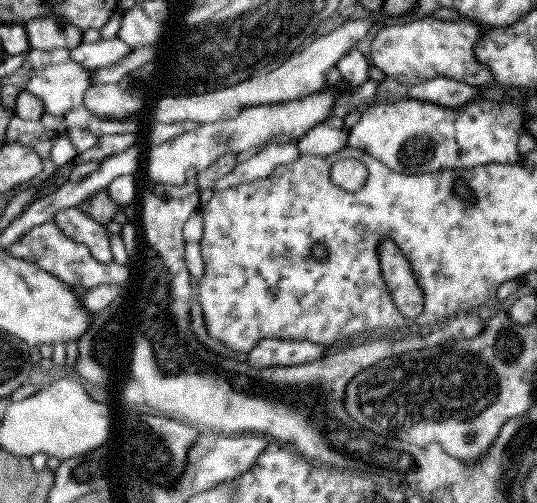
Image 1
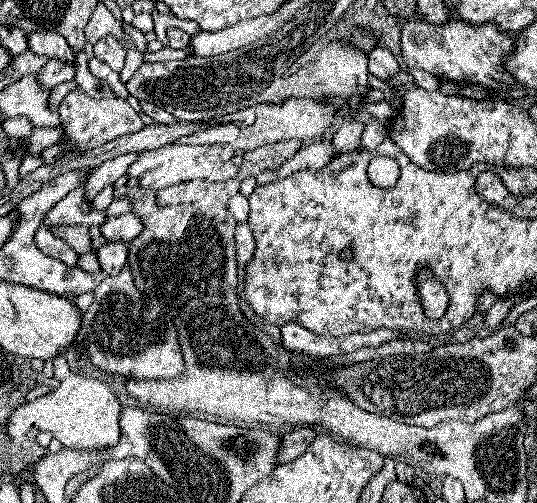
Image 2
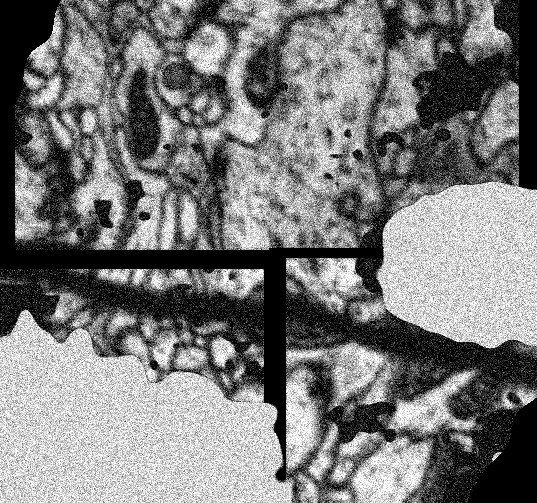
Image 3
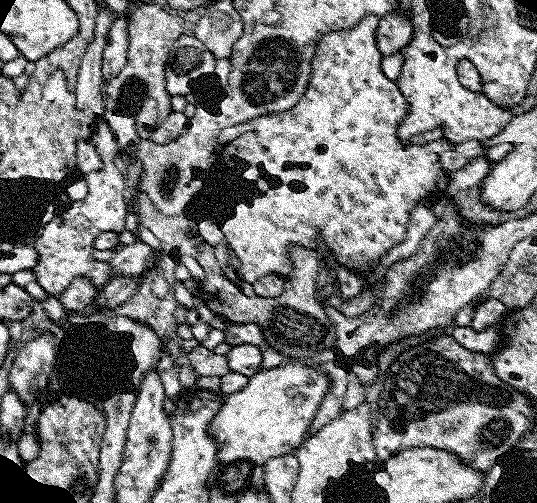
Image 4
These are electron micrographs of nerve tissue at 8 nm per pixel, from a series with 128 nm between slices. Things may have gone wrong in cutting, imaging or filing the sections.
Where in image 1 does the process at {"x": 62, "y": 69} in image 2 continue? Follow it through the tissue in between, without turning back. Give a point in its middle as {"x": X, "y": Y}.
{"x": 94, "y": 57}

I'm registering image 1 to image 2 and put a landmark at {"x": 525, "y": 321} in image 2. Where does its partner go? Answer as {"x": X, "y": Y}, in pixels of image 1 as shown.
{"x": 519, "y": 315}

